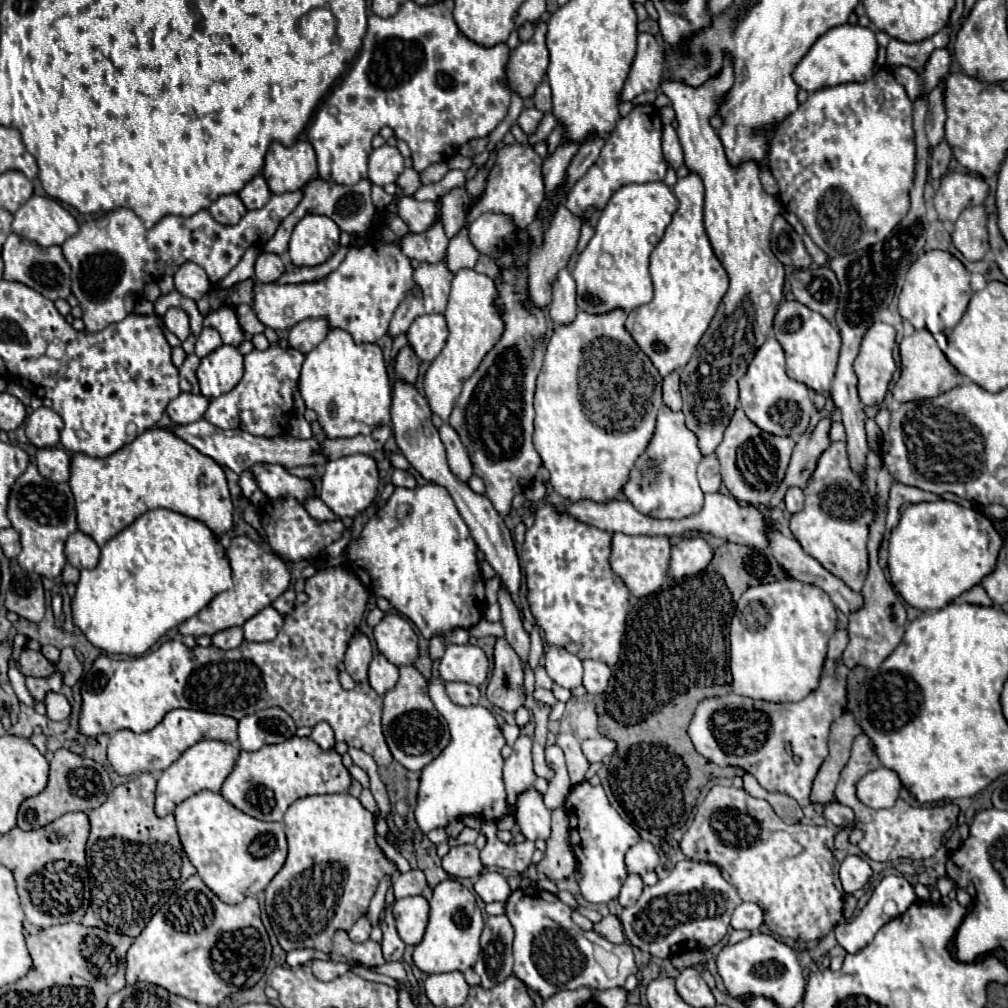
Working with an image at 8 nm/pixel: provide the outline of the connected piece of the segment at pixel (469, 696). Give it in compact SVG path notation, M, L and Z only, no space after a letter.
M445 682L447 696L461 706L471 706L479 702L479 688L465 682Z

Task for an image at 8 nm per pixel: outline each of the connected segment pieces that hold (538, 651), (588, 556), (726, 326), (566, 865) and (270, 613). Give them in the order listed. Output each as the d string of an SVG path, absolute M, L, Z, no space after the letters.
M535 624L533 632L531 632L531 652L529 652L529 664L531 664L531 668L535 668L539 664L541 656L543 656L543 638L541 638L539 626Z
M545 504L543 508L537 510L533 526L527 528L521 560L525 564L529 606L537 624L545 632L547 644L565 646L573 640L583 646L583 650L579 652L581 660L593 658L613 666L619 658L621 638L625 634L625 620L629 612L629 592L627 592L627 586L611 572L611 566L607 564L609 554L611 554L609 532L603 532L591 524L585 524L573 518L571 514L557 512L555 504Z
M725 60L723 72L715 80L703 84L703 88L671 84L667 78L661 84L663 94L671 100L677 112L677 136L685 152L685 166L689 172L695 172L705 186L705 230L709 242L731 280L709 330L703 334L689 364L681 370L681 386L687 392L687 396L683 396L685 426L697 436L703 456L713 454L723 440L723 432L739 404L737 382L745 376L755 352L767 340L785 286L783 264L775 258L769 246L771 222L785 208L775 196L763 190L759 182L759 166L755 162L745 162L737 168L727 162L723 144L709 124L709 118L717 114L733 80L731 60Z
M563 808L553 810L551 836L545 840L545 858L539 862L539 872L551 880L573 878L577 872L571 844L567 844L567 814Z
M267 606L243 624L245 640L251 640L251 642L273 640L281 630L281 626L283 626L283 616L273 606Z

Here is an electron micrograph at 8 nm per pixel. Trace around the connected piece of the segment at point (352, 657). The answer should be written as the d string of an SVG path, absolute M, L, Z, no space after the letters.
M359 634L351 640L347 654L345 654L345 668L349 676L359 684L367 680L367 668L371 662L371 642L365 634Z

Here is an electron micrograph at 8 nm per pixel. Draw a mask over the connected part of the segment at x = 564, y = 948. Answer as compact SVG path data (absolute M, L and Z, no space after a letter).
M537 886L519 888L513 891L509 900L505 902L507 916L515 928L515 942L513 942L513 956L515 966L513 974L521 978L527 988L539 992L541 998L549 998L561 990L575 990L575 988L595 988L607 990L623 986L629 974L637 974L635 956L629 944L613 944L613 954L619 956L619 974L615 978L607 978L603 968L593 958L593 942L603 944L607 942L597 932L583 932L571 920L571 908L565 906L557 896Z

